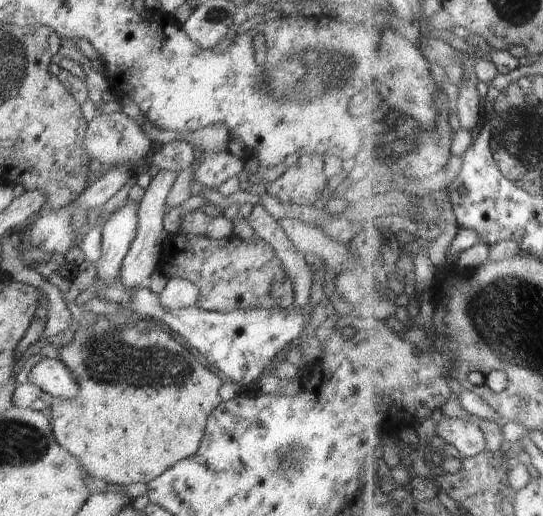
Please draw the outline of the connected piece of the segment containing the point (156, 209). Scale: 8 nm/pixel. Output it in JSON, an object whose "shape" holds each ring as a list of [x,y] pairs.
{"shape":[[[160,170],[151,179],[151,184],[147,187],[147,190],[136,193],[139,202],[137,230],[135,231],[135,239],[131,241],[129,252],[123,261],[120,273],[121,283],[125,285],[125,289],[147,288],[151,275],[157,272],[155,268],[159,265],[163,253],[163,241],[168,235],[162,225],[164,214],[167,211],[165,203],[167,203],[167,196],[171,191],[171,187],[173,187],[173,183],[175,183],[176,177],[173,171]]]}

